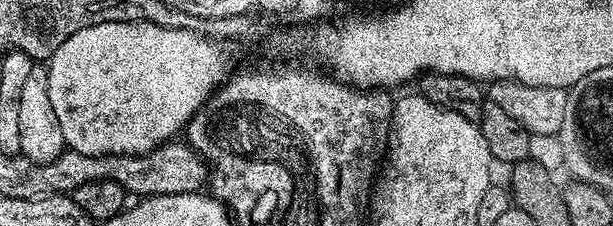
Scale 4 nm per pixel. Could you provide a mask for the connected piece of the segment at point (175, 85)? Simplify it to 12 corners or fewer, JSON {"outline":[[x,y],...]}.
{"outline":[[92,24],[48,59],[67,147],[147,154],[226,81],[215,39]]}

